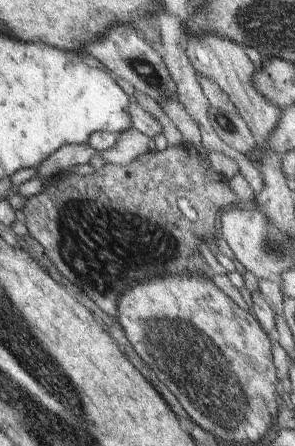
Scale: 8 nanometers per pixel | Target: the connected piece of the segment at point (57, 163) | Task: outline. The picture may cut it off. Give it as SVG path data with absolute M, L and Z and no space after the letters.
M65 144L38 165L35 178L43 180L43 183L46 184L46 181L55 174L68 171L76 164L87 163L93 152L88 144Z

